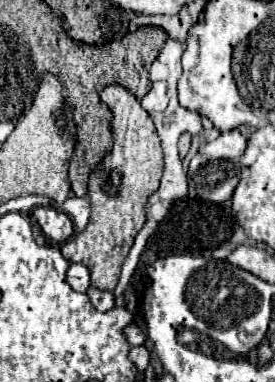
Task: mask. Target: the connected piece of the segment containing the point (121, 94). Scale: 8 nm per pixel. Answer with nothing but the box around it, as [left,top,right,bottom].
[59,85,163,291]

